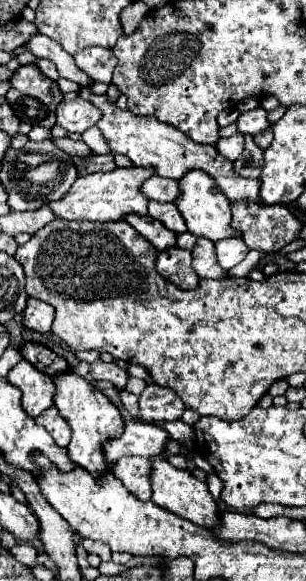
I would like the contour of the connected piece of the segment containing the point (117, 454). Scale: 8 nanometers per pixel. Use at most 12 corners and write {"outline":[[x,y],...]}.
{"outline":[[126,423],[104,443],[114,463],[124,455],[162,455],[168,433],[150,423]]}

